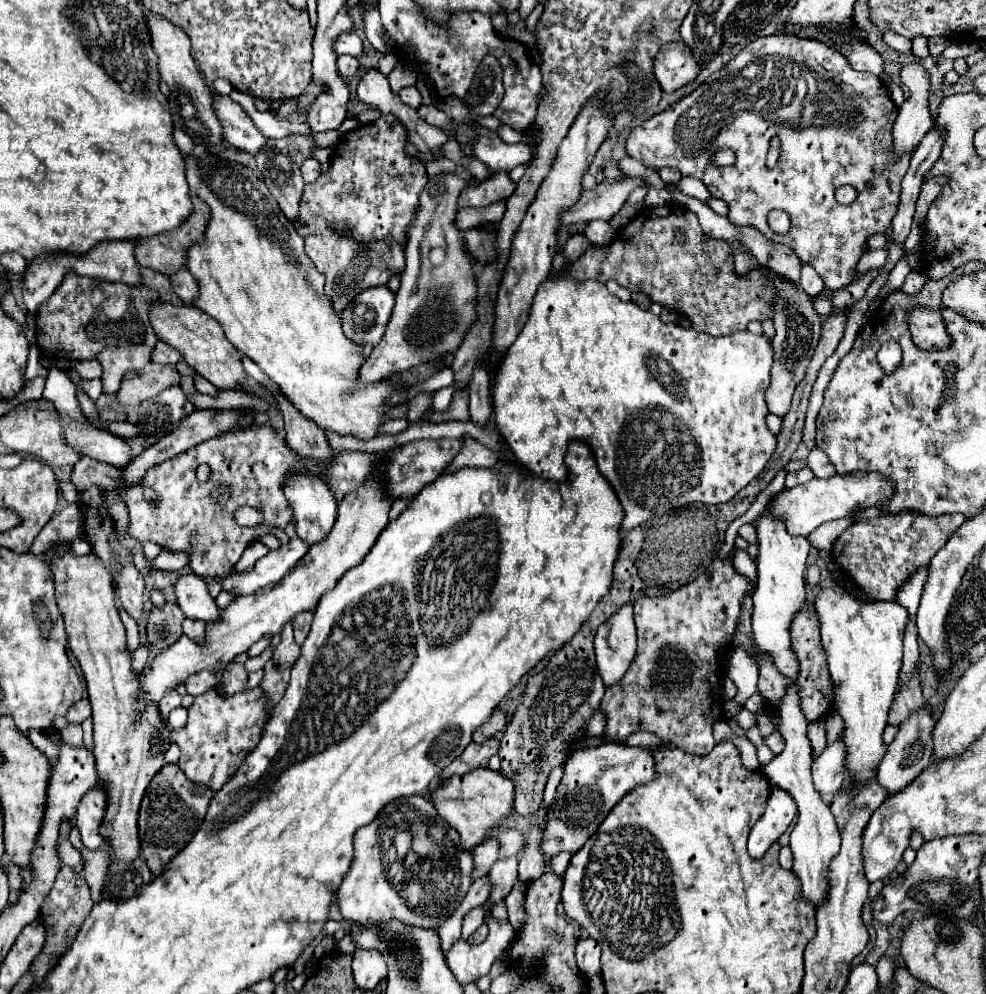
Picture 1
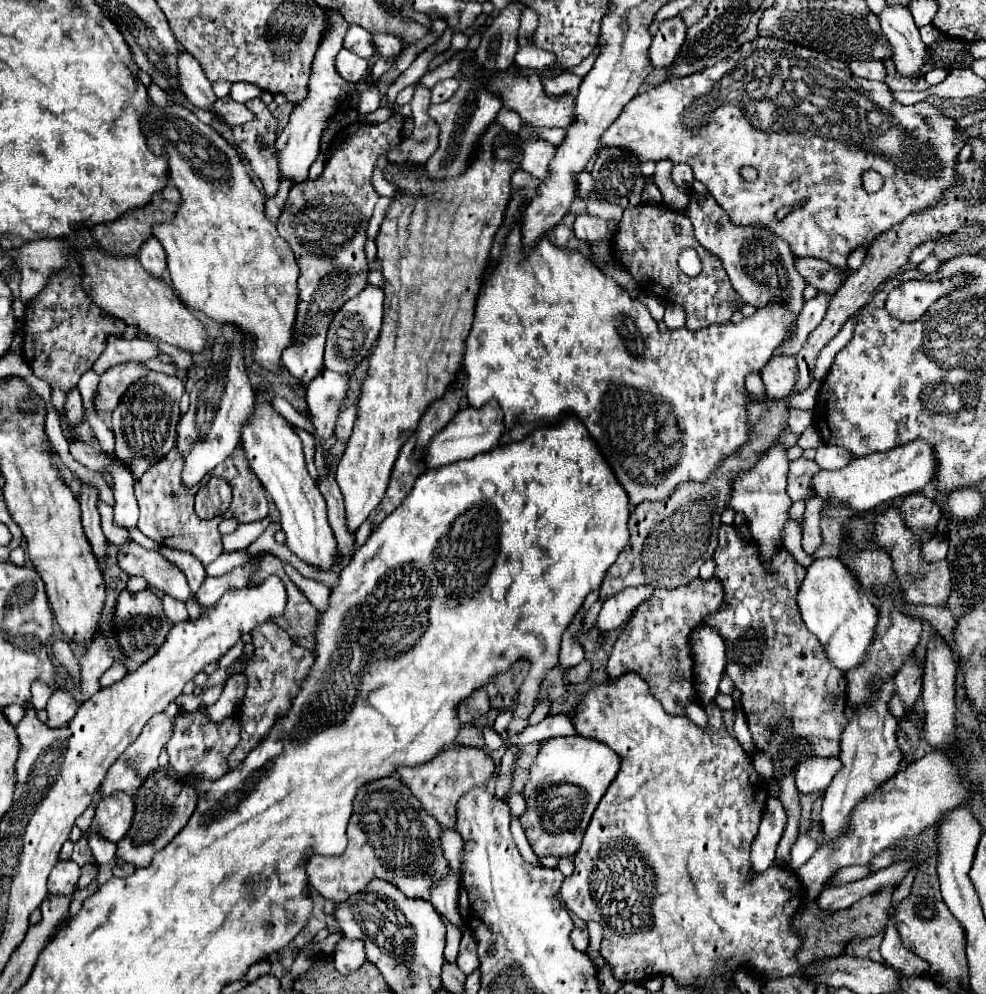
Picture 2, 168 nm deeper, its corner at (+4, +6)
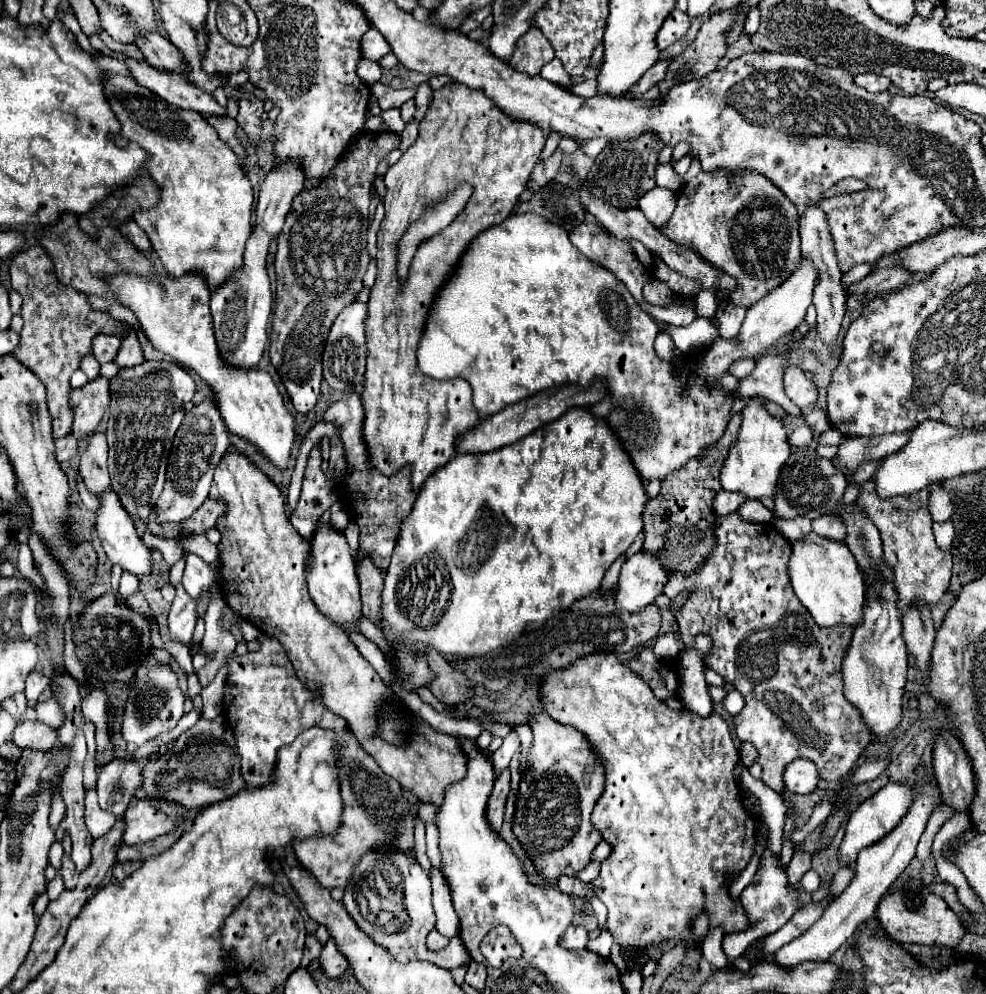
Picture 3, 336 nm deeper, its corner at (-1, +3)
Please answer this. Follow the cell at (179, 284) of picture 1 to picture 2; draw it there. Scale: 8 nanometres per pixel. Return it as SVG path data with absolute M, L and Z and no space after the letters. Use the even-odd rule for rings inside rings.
M150 238L146 240L146 244L140 246L138 258L140 258L140 264L152 272L152 276L156 278L166 276L166 254L156 238Z

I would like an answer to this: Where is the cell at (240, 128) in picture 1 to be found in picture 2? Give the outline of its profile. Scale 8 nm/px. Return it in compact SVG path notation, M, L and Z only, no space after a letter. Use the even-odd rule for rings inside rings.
M180 50L180 54L178 54L178 84L180 84L180 90L188 96L188 100L194 106L212 110L212 104L216 102L212 84L202 74L198 60L192 54L186 54L184 50Z

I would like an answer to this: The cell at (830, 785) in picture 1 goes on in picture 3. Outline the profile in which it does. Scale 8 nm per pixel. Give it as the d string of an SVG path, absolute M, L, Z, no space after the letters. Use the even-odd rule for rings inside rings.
M795 759L785 769L785 787L791 793L809 795L819 785L819 771L809 759Z

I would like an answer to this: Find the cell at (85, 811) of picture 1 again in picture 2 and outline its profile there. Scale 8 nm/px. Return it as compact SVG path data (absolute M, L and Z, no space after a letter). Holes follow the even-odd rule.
M118 792L98 802L90 832L98 830L110 842L118 842L130 830L132 818L134 818L134 796Z

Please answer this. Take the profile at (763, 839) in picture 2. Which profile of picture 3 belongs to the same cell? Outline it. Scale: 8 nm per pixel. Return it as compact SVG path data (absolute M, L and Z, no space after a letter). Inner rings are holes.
M765 843L765 851L759 859L759 867L757 867L753 881L743 889L739 899L741 899L747 915L751 917L751 921L755 921L755 927L751 925L751 929L747 929L743 933L731 933L731 935L723 937L723 951L727 955L727 969L731 969L731 971L735 969L735 965L733 965L735 959L741 957L751 947L753 941L775 933L791 919L791 915L795 915L799 911L799 891L789 889L789 881L787 881L781 857L769 849L769 843Z

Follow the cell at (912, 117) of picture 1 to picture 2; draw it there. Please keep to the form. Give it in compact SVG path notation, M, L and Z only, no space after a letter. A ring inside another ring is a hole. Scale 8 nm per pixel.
M884 6L878 20L892 44L898 72L908 78L916 78L918 70L924 66L926 44L920 40L918 26L914 24L908 6Z

